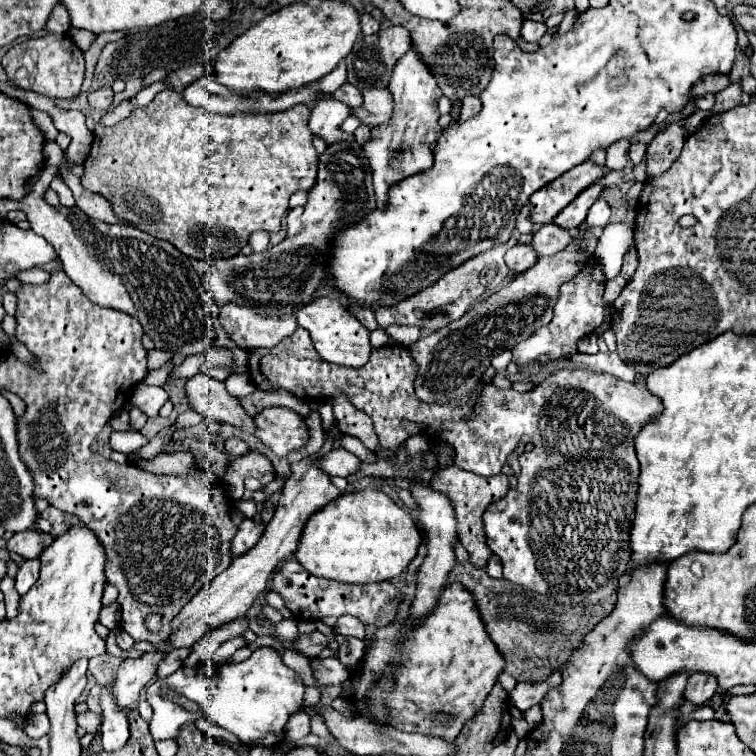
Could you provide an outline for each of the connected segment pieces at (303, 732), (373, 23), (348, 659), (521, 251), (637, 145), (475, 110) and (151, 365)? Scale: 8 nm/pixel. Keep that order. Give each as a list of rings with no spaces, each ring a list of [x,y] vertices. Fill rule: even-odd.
[[[305,710],[295,712],[295,714],[289,718],[289,724],[287,724],[287,728],[285,728],[287,738],[299,740],[299,738],[305,738],[309,732],[311,732],[311,716],[309,716]]]
[[[371,14],[361,16],[361,34],[375,34],[379,30],[379,22]]]
[[[337,636],[337,640],[339,640],[339,654],[337,654],[339,660],[341,660],[343,664],[347,664],[347,668],[357,666],[357,662],[359,662],[361,656],[363,656],[363,648],[365,648],[363,640],[353,638],[353,636],[349,636],[349,638]]]
[[[517,244],[505,254],[505,264],[513,274],[523,274],[535,262],[537,262],[537,254],[533,254],[533,248],[529,248],[529,246]]]
[[[633,142],[631,148],[629,148],[629,158],[633,164],[639,164],[643,158],[645,158],[645,152],[647,152],[647,144],[643,142]]]
[[[467,96],[463,100],[463,104],[461,104],[461,116],[459,118],[461,120],[467,120],[467,118],[479,114],[479,110],[481,110],[481,100],[479,98],[473,98],[473,96]]]
[[[149,350],[149,352],[147,352],[147,368],[149,368],[149,370],[161,368],[169,358],[171,358],[171,356],[165,354],[165,352],[161,352],[161,350]]]

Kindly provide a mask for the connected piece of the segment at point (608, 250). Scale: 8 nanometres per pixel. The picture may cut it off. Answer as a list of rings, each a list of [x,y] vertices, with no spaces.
[[[615,222],[607,224],[603,236],[599,238],[595,256],[599,262],[605,262],[607,278],[615,278],[619,274],[623,256],[629,252],[633,244],[635,228],[629,222]]]

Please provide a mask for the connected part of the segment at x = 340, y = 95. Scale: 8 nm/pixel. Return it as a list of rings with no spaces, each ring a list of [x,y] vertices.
[[[343,84],[341,88],[337,88],[337,90],[333,92],[333,96],[335,96],[337,100],[345,102],[345,104],[351,106],[351,108],[361,106],[361,92],[359,92],[355,86],[351,86],[351,84]]]

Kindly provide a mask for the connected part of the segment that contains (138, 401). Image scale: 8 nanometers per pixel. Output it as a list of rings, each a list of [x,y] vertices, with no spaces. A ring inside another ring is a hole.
[[[139,384],[131,396],[131,408],[139,408],[147,418],[155,418],[159,408],[167,402],[167,392],[161,386]]]

